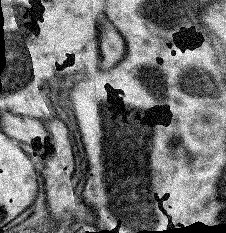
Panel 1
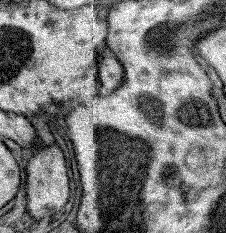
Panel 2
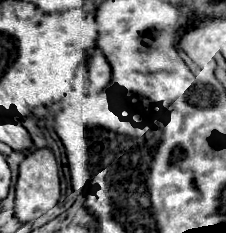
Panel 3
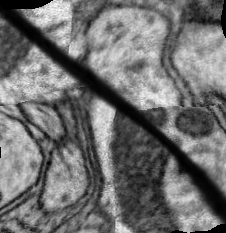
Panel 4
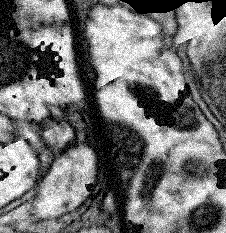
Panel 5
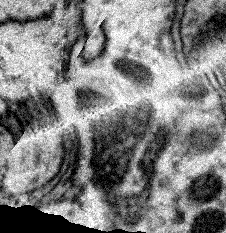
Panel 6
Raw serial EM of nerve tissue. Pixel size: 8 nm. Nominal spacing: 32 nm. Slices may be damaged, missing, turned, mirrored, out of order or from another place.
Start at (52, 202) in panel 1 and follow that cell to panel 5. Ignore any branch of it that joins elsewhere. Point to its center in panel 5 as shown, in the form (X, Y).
(71, 181)

